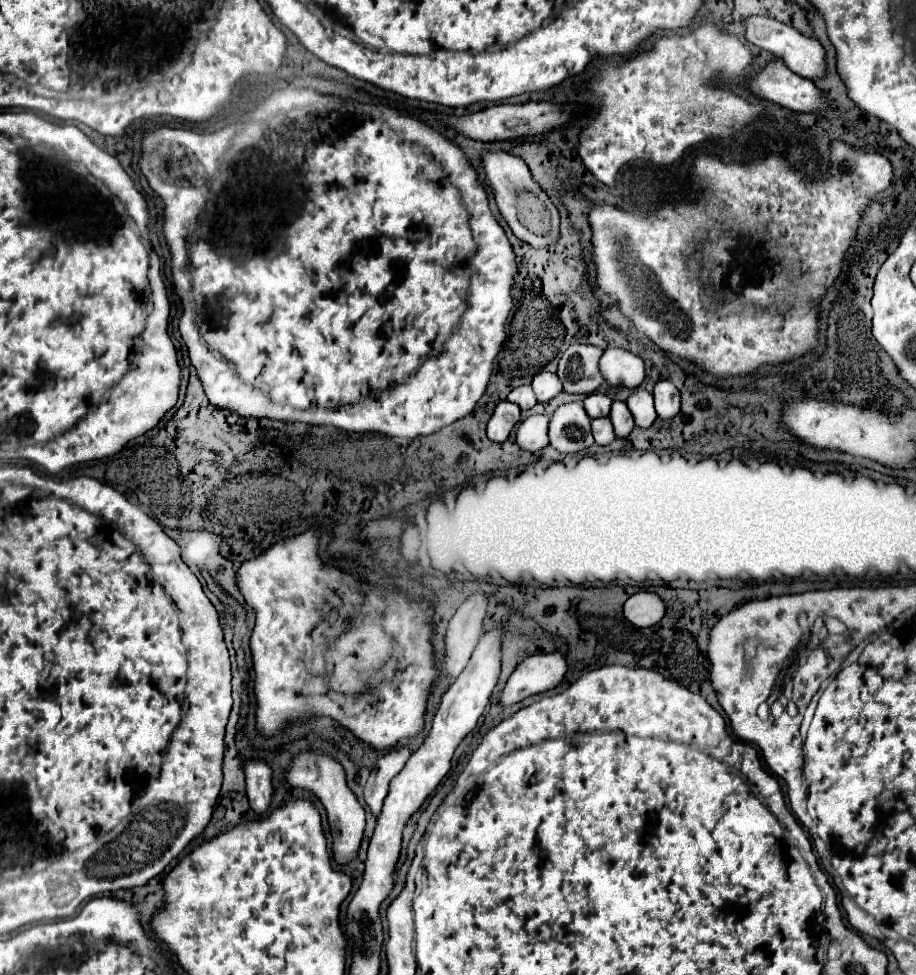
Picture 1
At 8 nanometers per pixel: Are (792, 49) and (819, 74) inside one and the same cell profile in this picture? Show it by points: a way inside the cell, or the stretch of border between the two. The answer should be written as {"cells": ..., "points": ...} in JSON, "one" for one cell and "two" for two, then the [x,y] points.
{"cells":"one","points":[[807,58]]}

